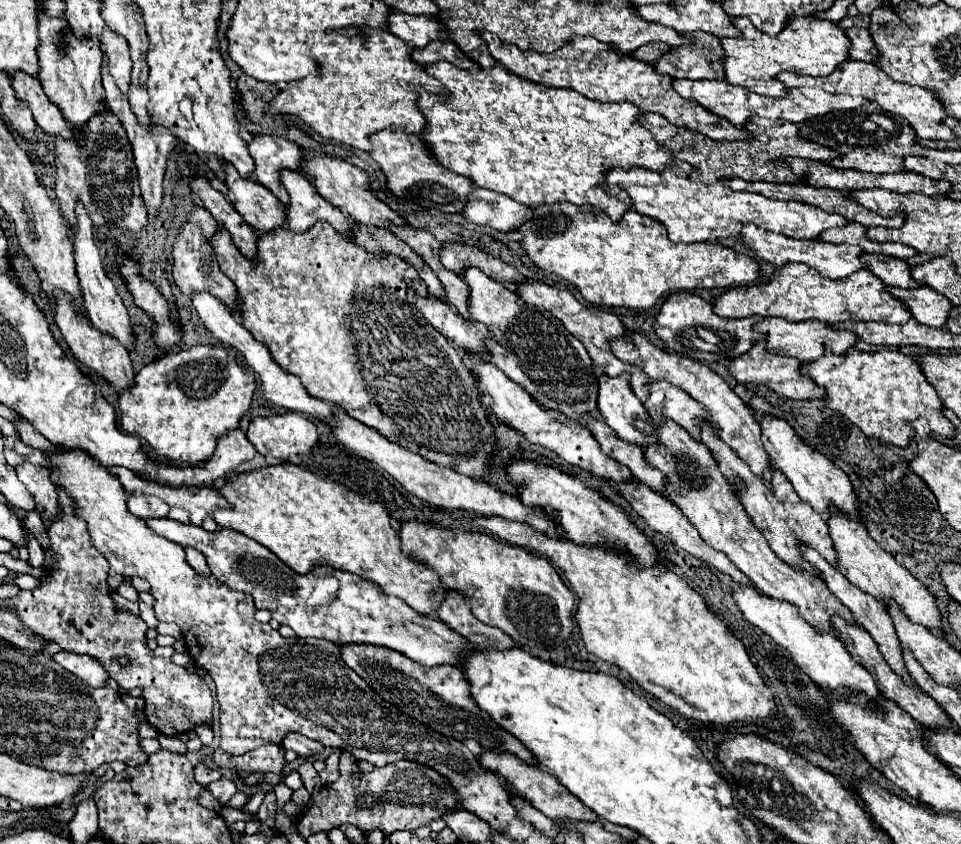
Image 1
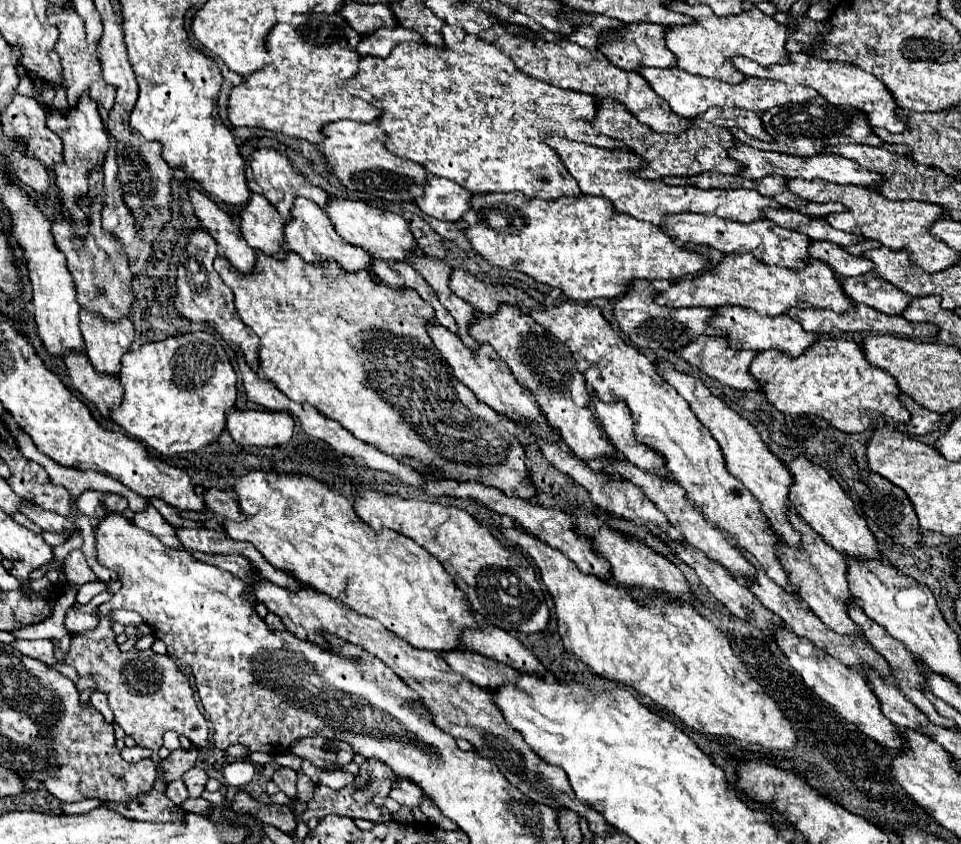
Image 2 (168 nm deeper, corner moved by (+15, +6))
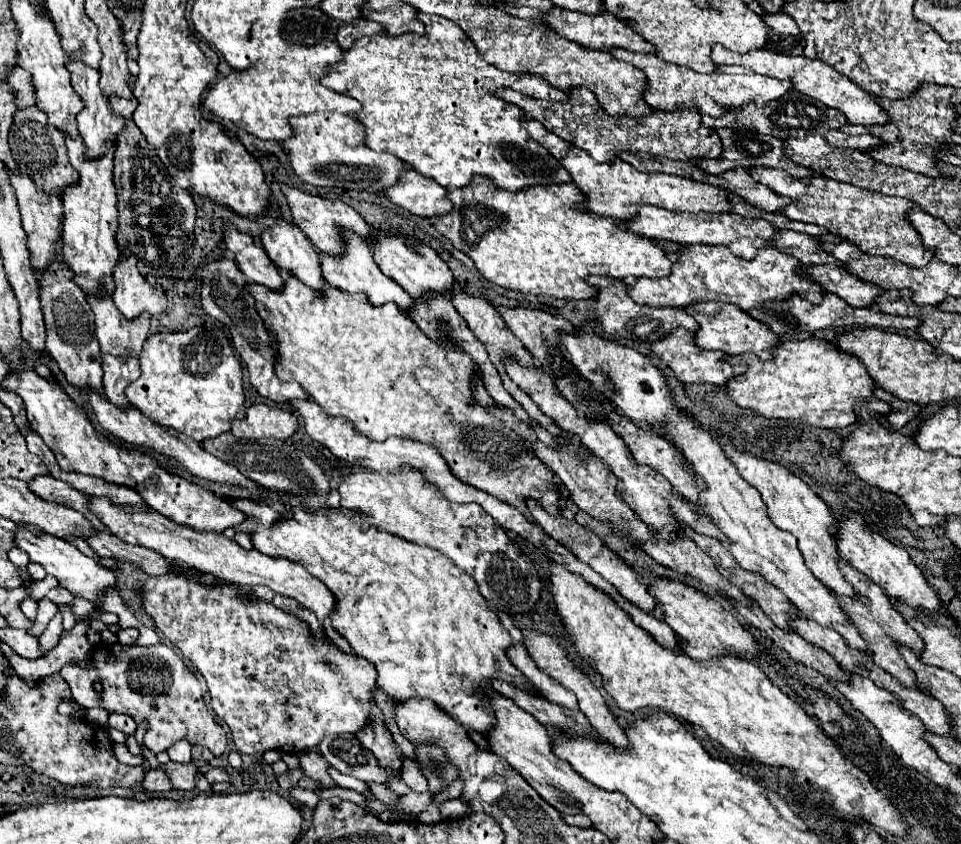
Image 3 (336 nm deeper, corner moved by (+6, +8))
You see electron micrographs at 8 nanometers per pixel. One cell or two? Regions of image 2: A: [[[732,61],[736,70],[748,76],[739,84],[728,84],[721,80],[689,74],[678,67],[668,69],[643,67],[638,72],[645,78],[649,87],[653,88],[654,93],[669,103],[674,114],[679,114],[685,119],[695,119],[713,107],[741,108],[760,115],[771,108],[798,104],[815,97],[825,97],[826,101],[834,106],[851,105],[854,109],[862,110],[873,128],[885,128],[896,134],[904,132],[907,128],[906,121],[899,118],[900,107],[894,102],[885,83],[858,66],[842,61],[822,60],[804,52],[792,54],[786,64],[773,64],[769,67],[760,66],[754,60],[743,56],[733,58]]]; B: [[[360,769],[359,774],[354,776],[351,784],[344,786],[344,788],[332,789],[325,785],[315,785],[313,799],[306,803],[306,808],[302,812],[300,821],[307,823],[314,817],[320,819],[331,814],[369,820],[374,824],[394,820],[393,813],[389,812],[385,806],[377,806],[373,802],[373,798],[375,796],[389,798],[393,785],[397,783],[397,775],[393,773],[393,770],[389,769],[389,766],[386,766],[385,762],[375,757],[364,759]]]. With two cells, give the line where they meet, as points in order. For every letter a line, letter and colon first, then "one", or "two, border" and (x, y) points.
A: two, border (748, 77), (753, 76), (789, 83), (801, 83), (812, 87), (820, 96)
B: one

